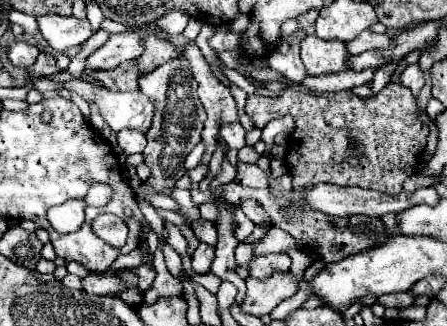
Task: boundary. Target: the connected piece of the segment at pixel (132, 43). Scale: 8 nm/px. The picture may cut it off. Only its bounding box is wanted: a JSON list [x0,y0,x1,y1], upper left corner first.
[86,29,158,69]

